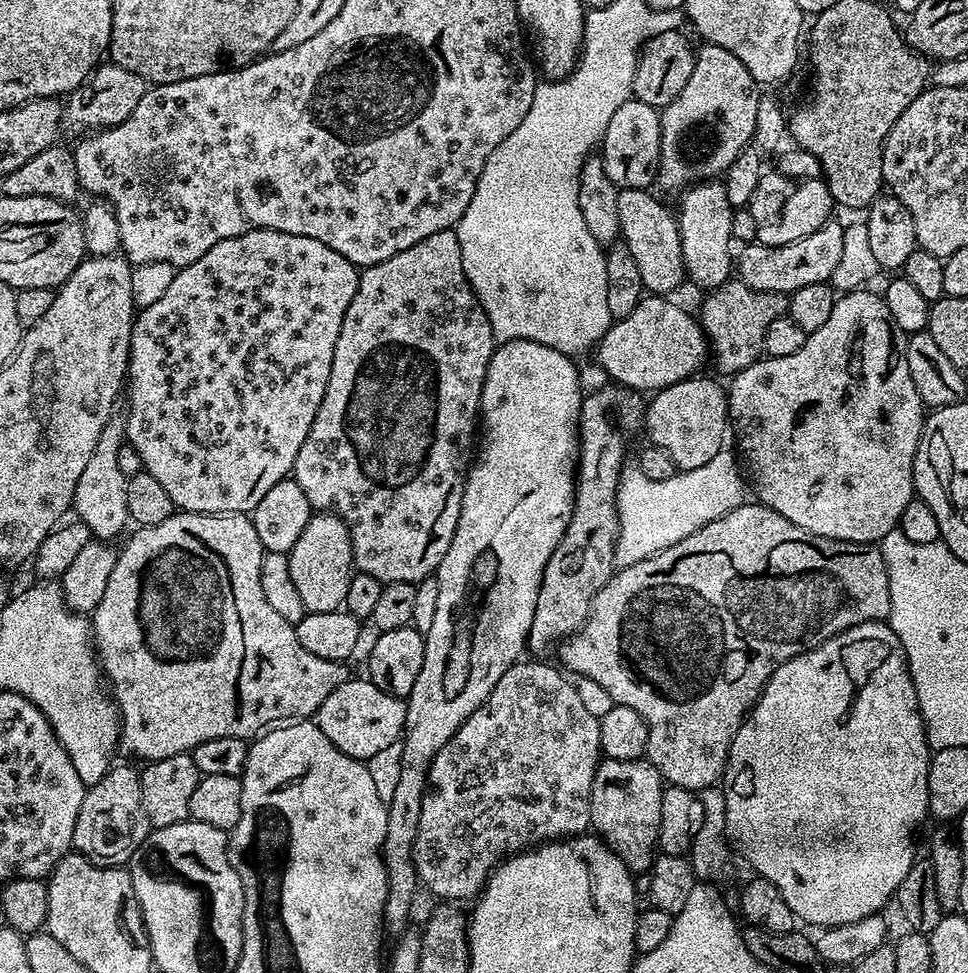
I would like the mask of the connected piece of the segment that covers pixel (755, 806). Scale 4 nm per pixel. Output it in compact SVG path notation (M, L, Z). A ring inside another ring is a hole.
M871 620L865 624L859 624L853 628L848 628L845 632L839 632L834 638L823 640L816 648L809 648L800 656L795 656L786 661L782 666L778 666L778 670L774 670L774 674L766 682L764 693L756 700L756 705L752 707L751 712L744 718L740 729L734 734L732 745L728 751L728 761L724 767L724 775L722 777L722 789L725 796L725 830L727 839L730 841L731 847L736 848L744 855L744 860L753 868L755 875L762 880L768 880L776 887L778 894L782 894L782 898L786 902L786 906L790 906L793 917L797 921L805 920L808 924L817 924L817 929L823 930L833 928L834 926L842 926L846 922L858 922L858 918L866 918L867 916L877 915L881 911L880 907L884 903L891 901L896 895L898 886L902 882L902 878L906 878L906 874L912 868L914 857L912 857L912 847L916 844L916 831L923 826L924 820L929 819L928 814L928 761L930 759L930 749L928 746L928 736L924 733L924 719L920 713L918 706L918 698L916 691L912 685L912 675L908 669L908 659L904 656L904 647L899 638L894 634L894 630L887 623Z

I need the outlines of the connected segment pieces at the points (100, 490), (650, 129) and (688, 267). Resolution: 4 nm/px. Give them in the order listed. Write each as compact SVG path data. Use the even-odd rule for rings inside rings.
M113 414L109 416L98 442L95 443L94 451L86 462L82 475L78 478L75 487L73 513L77 513L77 519L84 523L92 532L95 539L105 542L111 541L112 537L118 535L129 523L129 516L126 504L126 481L128 477L123 474L118 465L118 450L126 442L124 416Z
M635 98L618 106L614 118L610 118L610 126L604 131L603 148L604 169L617 189L651 189L651 184L657 183L660 171L660 112Z
M720 182L694 184L680 198L678 223L687 279L693 280L703 290L722 286L734 272L734 239L731 234L731 216L734 209L726 198L724 185Z

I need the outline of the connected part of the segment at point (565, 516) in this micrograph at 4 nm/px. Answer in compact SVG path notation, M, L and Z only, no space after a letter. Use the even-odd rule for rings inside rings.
M505 340L492 353L490 358L490 366L486 370L486 378L482 386L482 398L480 399L480 420L482 421L482 436L484 432L484 441L479 441L478 451L474 456L474 463L468 469L468 480L464 483L464 493L462 494L462 510L458 514L458 526L454 530L454 538L450 542L450 550L446 550L446 554L442 558L442 562L436 567L434 578L438 582L438 607L434 614L434 622L430 622L430 630L424 637L424 649L426 650L426 658L422 658L422 671L419 672L418 678L414 681L414 690L410 690L410 694L406 698L406 722L404 723L404 734L402 737L402 762L399 771L398 786L395 787L394 798L387 802L388 813L386 814L386 838L384 844L380 848L380 855L384 857L384 869L386 870L386 878L388 879L388 889L386 890L386 906L384 907L384 923L383 927L392 931L392 934L399 934L403 928L409 927L410 920L408 915L412 912L412 903L416 900L416 888L418 889L418 881L416 879L416 867L412 861L412 851L414 850L414 838L418 838L418 818L422 816L422 798L424 790L428 787L428 771L434 762L434 758L438 754L438 750L442 750L442 746L446 746L446 742L450 742L450 738L454 738L454 734L466 722L466 718L470 714L474 714L474 710L478 710L478 706L482 706L482 702L486 702L486 698L490 698L490 694L494 690L494 686L498 686L498 678L502 678L502 674L506 674L506 670L510 665L517 663L521 659L520 651L525 651L528 643L528 635L530 634L530 626L534 622L534 606L538 606L538 590L542 586L542 574L546 570L546 566L550 562L550 558L554 554L554 550L558 546L558 542L562 542L562 538L568 529L568 523L572 517L572 507L576 501L576 478L578 475L578 461L580 459L580 402L582 399L582 391L580 392L580 384L582 388L582 376L576 373L573 357L566 355L565 352L554 350L550 346L542 346L542 342L530 342L529 340Z

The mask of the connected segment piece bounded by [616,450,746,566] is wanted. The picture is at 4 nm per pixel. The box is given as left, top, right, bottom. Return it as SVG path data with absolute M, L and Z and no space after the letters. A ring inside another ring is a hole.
M731 451L720 452L710 458L706 466L698 466L687 472L688 484L650 482L650 478L642 474L639 463L625 463L616 491L616 509L620 523L616 539L617 565L642 562L682 542L682 538L694 534L694 530L722 518L739 504L745 503L746 480L737 453Z

